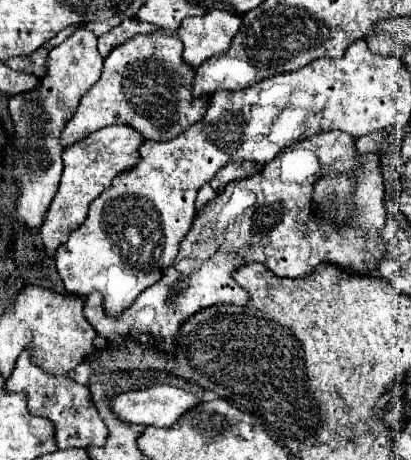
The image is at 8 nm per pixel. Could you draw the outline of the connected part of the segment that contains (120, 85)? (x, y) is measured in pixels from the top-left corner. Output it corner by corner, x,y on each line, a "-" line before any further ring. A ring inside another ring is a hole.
160,30
150,36
136,36
106,56
100,80
80,98
76,114
60,132
60,144
64,148
72,146
112,124
130,126
146,136
146,140
174,140
206,114
206,106
202,106
202,112
190,114
194,102
192,80
194,70
184,64
182,42
172,32

